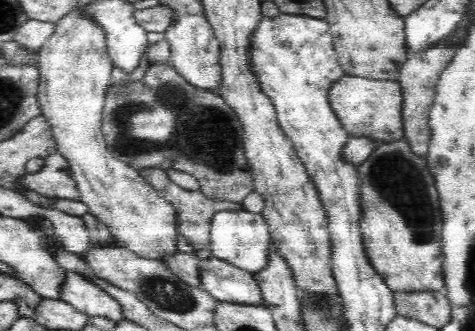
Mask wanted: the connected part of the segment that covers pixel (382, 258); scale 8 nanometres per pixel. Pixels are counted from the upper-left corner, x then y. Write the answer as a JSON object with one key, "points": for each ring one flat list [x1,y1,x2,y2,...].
{"points":[[405,137,392,142,377,142,367,159,354,170,360,215,356,221,369,264,392,291,425,289,443,292,441,211,425,155,415,152]]}

